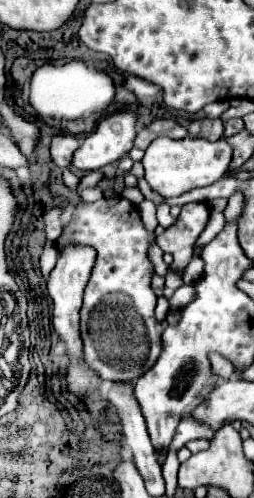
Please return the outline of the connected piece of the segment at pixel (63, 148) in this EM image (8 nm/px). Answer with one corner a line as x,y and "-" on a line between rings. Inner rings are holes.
61,134
51,140
51,158
59,168
67,168
79,148
79,138
73,134

